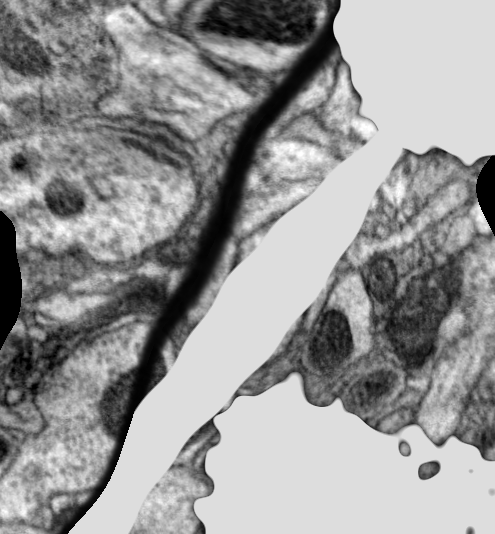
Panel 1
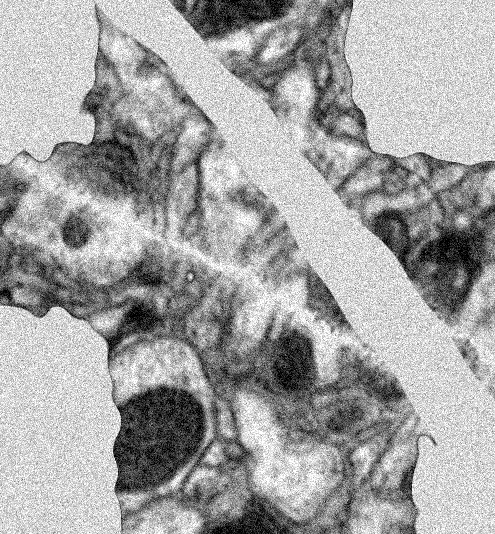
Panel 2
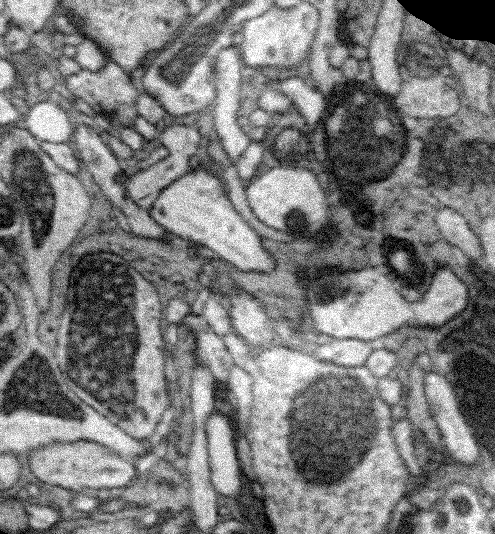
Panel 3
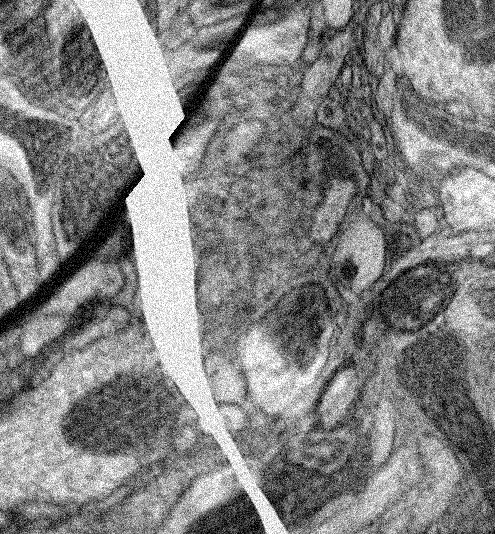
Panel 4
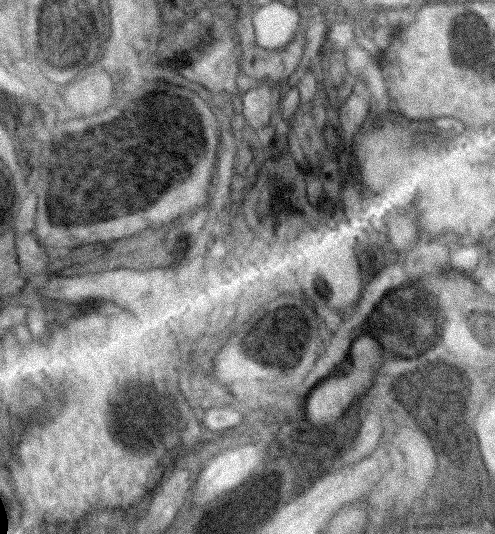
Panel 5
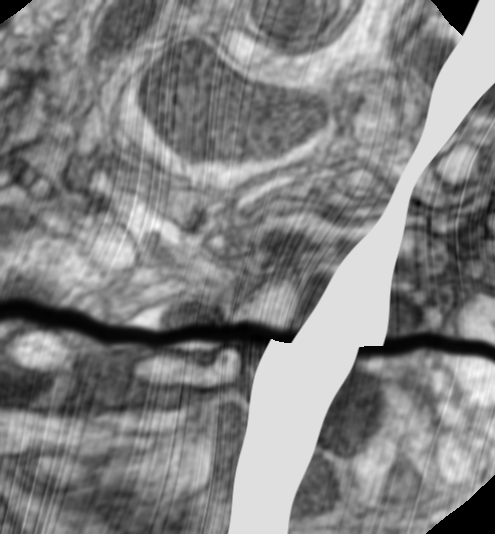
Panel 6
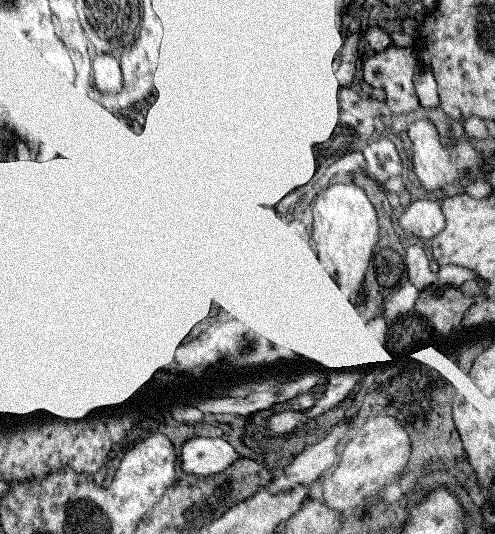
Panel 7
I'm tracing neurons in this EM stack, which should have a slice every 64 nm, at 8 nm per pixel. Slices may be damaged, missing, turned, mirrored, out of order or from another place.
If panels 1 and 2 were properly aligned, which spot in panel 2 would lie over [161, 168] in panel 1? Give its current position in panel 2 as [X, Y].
[115, 187]

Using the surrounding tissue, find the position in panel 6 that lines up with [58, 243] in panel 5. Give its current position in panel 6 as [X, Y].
[127, 125]

